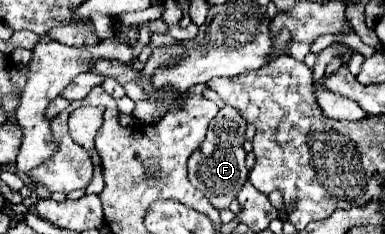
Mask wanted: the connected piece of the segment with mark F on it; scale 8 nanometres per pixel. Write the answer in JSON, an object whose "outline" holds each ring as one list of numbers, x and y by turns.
{"outline":[[232,106,220,108,216,118,212,120,208,134,198,150,192,152,188,160,188,178,190,182,214,204,214,208,222,210,228,208,230,202,236,198,236,192,244,186,248,180,248,168,246,168,246,150,244,150,244,138,246,136,246,120,240,116,240,112]]}

